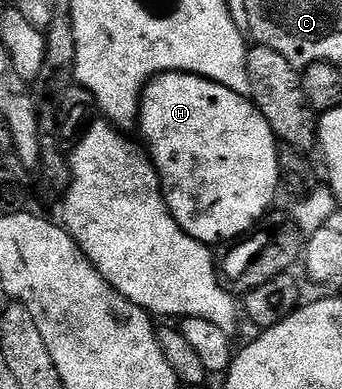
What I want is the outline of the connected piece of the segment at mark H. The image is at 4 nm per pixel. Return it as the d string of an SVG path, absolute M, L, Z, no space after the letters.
M164 71L150 79L140 94L138 131L144 134L143 146L158 173L170 213L190 237L209 245L235 241L269 214L276 187L281 186L280 151L272 126L251 98L234 93L213 79L185 71Z

